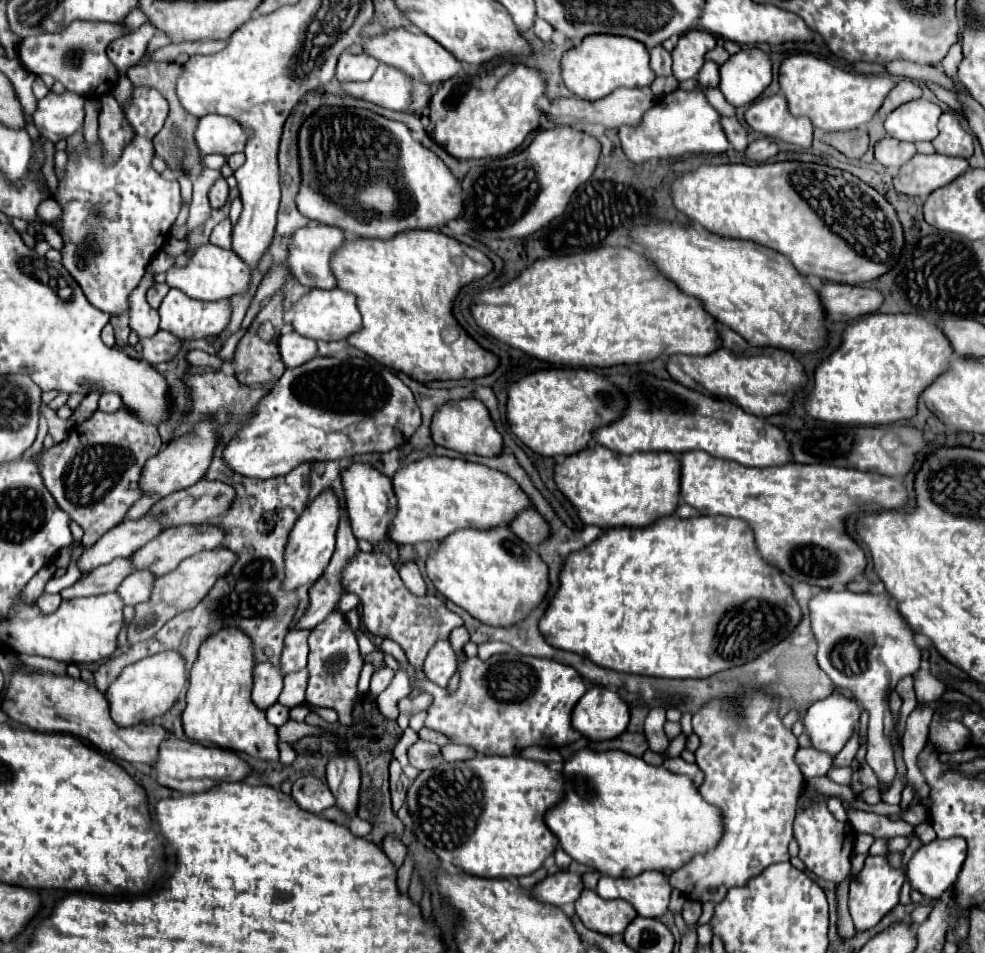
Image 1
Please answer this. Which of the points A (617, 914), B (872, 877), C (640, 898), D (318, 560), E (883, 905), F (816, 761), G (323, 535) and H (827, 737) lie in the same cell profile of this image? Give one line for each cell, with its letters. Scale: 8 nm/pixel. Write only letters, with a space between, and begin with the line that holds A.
A
B E
C
D G
F
H

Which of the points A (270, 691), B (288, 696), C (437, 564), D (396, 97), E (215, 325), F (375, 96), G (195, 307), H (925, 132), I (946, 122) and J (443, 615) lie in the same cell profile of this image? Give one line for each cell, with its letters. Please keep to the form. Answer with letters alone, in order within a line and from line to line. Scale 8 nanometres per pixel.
A
B
C
D F
E G
H
I
J

